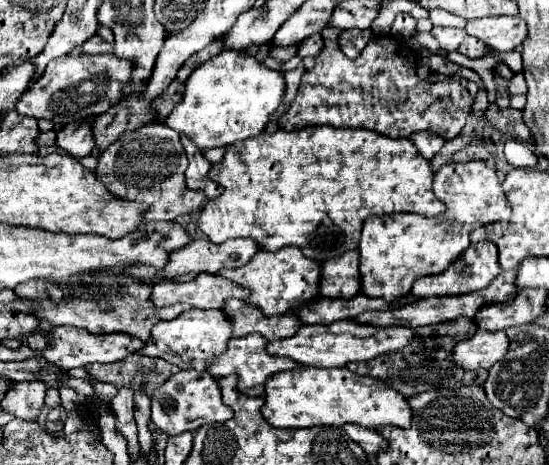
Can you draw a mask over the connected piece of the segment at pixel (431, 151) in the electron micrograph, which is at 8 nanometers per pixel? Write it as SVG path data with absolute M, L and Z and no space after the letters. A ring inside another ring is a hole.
M415 132L409 136L409 140L419 148L421 156L427 160L431 160L445 144L443 138L439 138L437 134L431 134L431 132Z

